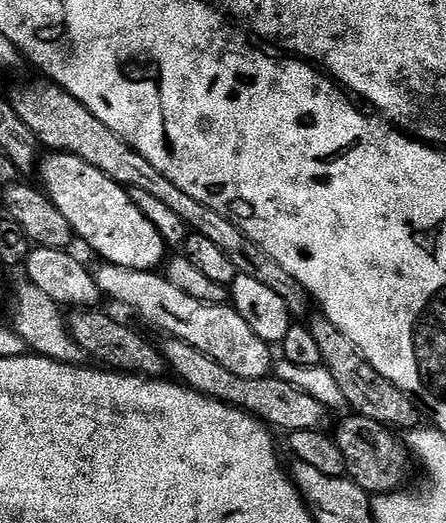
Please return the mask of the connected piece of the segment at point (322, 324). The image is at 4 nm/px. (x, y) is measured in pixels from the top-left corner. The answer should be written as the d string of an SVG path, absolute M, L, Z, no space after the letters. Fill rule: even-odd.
M314 313L307 322L310 334L321 351L321 364L333 377L336 393L353 408L355 414L375 420L383 426L395 430L403 428L405 432L420 425L420 409L407 394L401 392L395 385L389 384L363 358L353 343L339 332L335 325L322 313Z

